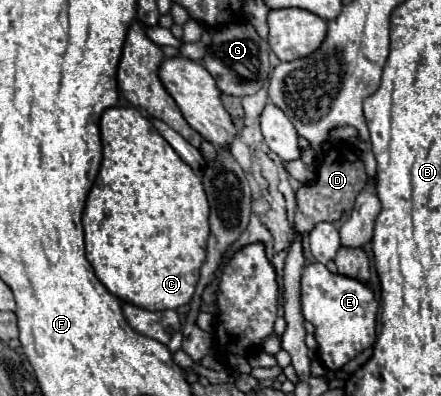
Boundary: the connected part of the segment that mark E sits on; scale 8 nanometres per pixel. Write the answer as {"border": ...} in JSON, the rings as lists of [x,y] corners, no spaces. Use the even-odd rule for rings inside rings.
{"border":[[[321,263],[305,265],[301,275],[301,309],[305,321],[315,325],[315,337],[319,343],[319,359],[329,371],[341,369],[355,359],[361,351],[375,343],[375,319],[377,301],[371,287],[365,287],[359,279],[331,273]]]}

